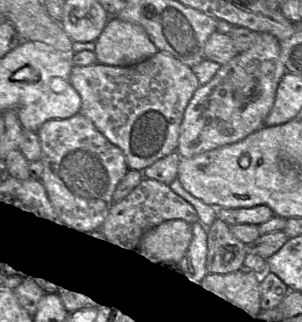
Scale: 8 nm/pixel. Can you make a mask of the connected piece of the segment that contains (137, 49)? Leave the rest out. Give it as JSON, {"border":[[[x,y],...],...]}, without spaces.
{"border":[[[111,17],[95,42],[97,62],[112,66],[132,66],[159,52],[138,24]]]}

